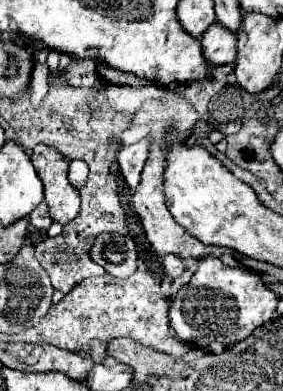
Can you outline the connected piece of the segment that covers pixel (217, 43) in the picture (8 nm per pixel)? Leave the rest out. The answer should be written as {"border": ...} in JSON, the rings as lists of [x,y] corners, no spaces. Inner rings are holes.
{"border":[[[212,24],[204,32],[200,42],[202,42],[202,52],[210,64],[222,66],[222,64],[234,62],[234,58],[236,58],[236,36],[232,36],[232,32],[226,32],[226,28]]]}

